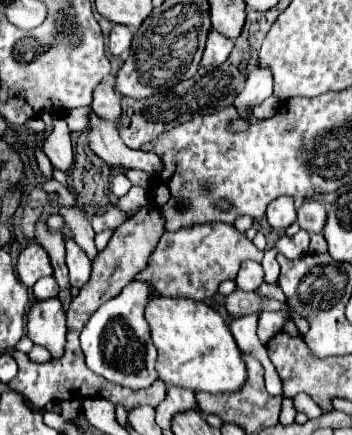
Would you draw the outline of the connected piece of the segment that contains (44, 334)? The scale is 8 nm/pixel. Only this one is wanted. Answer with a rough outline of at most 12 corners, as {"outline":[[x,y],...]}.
{"outline":[[60,299],[36,301],[28,337],[52,359],[64,355],[66,313]]}

